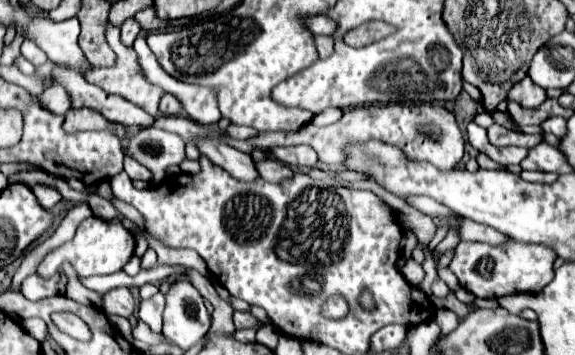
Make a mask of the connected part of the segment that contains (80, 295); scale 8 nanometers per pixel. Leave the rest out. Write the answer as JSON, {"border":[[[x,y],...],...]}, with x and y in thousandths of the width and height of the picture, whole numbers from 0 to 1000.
{"border":[[[111,744],[111,749],[108,749],[108,761],[111,761],[118,777],[113,834],[136,854],[176,868],[177,828],[163,823],[143,803],[129,763],[129,755],[125,755],[122,744]]]}

